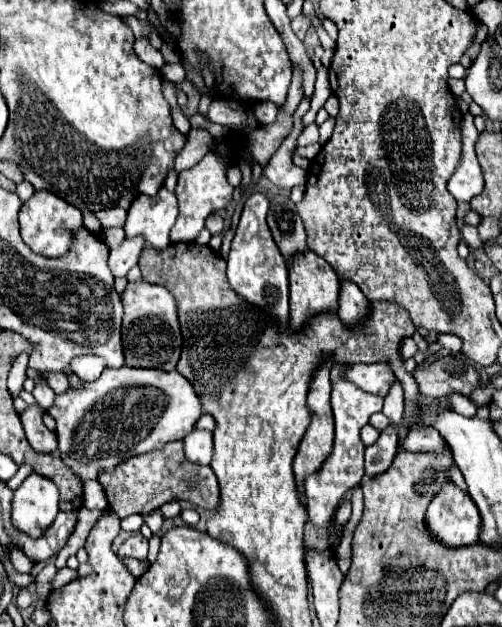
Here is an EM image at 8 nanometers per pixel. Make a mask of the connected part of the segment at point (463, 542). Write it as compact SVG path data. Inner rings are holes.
M445 482L427 508L427 526L445 546L469 546L479 542L481 514L465 490Z

